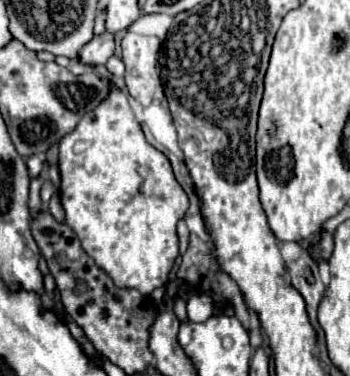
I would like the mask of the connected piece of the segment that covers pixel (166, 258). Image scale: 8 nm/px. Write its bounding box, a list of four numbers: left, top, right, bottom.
[59,66,189,296]

